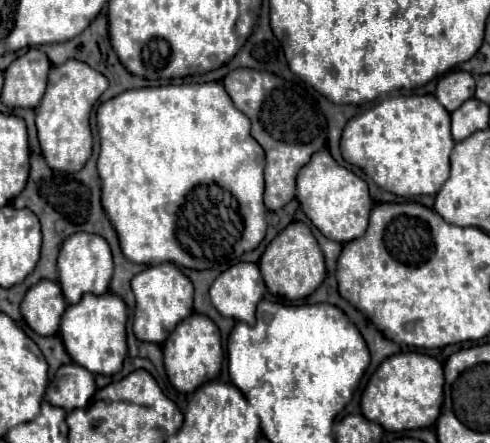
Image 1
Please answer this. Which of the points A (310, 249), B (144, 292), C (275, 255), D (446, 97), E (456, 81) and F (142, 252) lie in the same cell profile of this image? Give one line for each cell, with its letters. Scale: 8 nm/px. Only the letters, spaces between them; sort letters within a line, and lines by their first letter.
A C
B
D E
F

